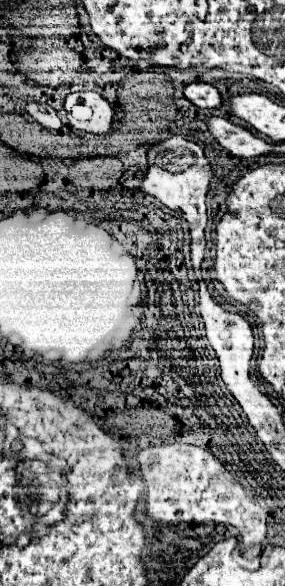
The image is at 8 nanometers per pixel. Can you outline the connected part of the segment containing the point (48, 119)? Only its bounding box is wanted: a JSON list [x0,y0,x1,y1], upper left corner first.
[26,102,62,130]

